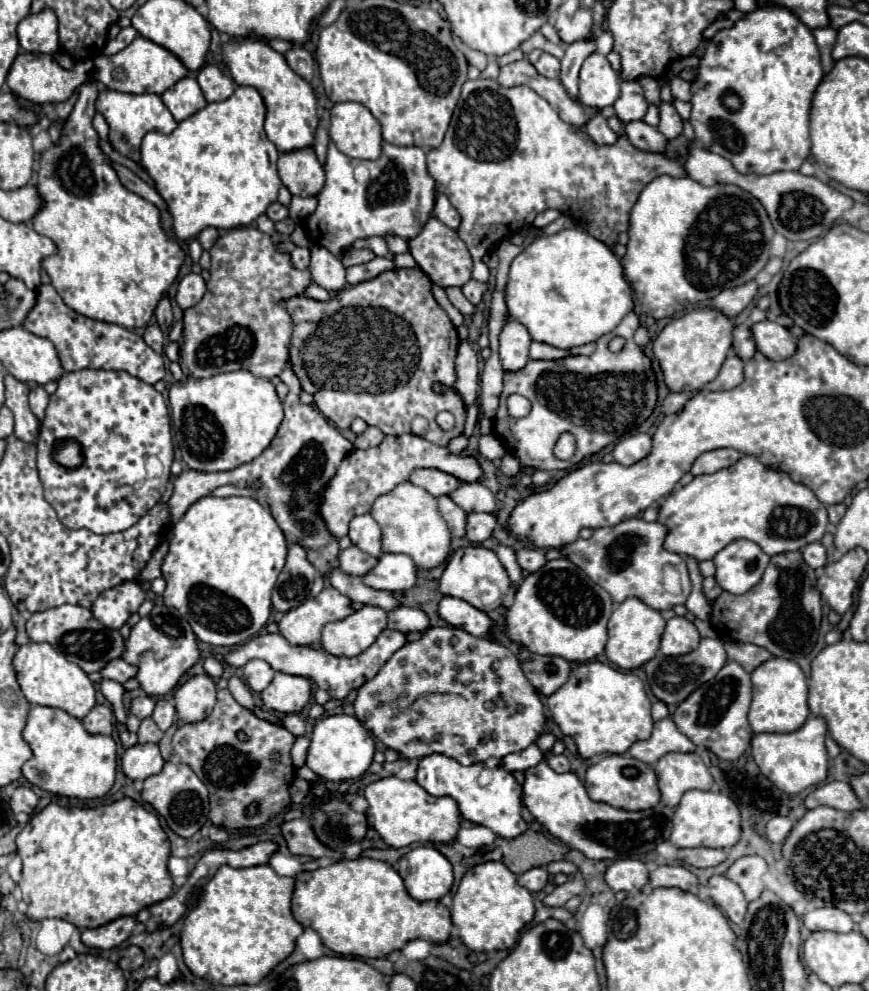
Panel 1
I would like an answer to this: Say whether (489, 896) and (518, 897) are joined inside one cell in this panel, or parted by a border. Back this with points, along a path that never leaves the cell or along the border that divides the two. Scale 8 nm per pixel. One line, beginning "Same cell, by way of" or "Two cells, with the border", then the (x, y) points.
Same cell, by way of (504, 900)

